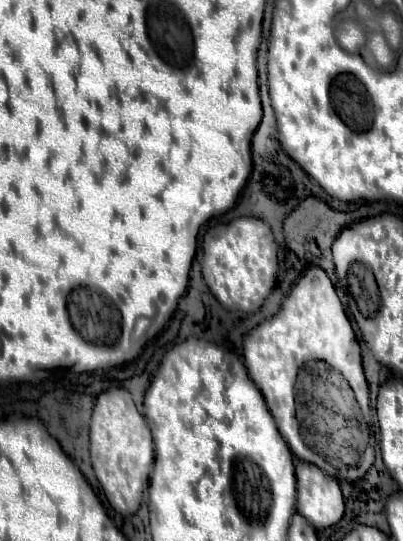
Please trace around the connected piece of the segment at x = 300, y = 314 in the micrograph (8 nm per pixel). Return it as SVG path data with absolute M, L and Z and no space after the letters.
M317 265L307 267L303 271L303 275L291 285L289 293L281 301L279 311L273 317L261 321L257 327L253 327L243 337L243 357L245 357L245 365L247 365L247 371L253 379L253 383L261 389L261 393L267 401L267 407L277 421L279 433L283 435L289 449L299 459L305 459L315 465L319 461L319 467L329 469L329 463L327 461L323 463L323 457L305 445L301 437L299 422L295 417L293 385L295 385L295 375L297 375L301 363L305 363L309 359L323 359L329 365L333 365L337 371L341 371L345 375L345 379L349 381L349 385L353 387L363 415L367 419L371 419L369 385L367 385L365 373L363 373L359 341L355 337L349 317L343 311L343 305L335 293L331 279Z

